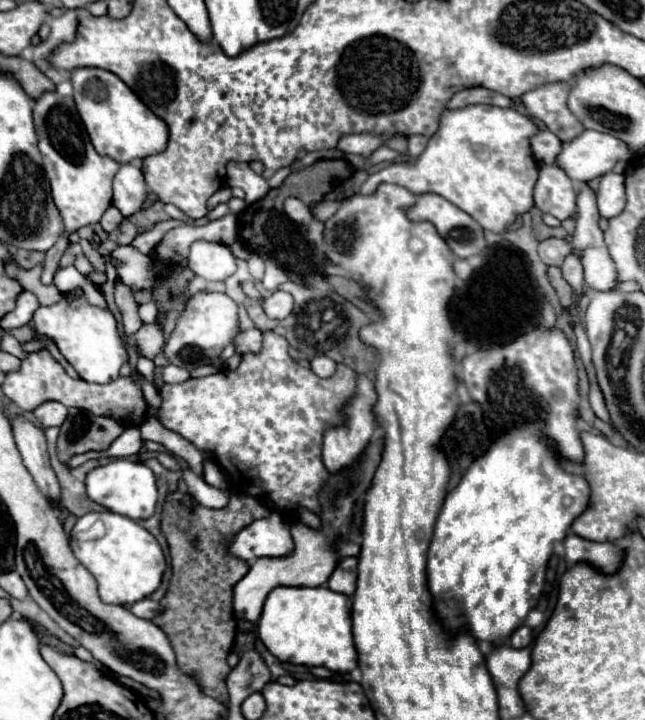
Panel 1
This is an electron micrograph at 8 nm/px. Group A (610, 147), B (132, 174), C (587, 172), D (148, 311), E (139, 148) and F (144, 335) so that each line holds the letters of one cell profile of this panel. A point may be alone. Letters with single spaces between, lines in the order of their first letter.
A C
B
D
E
F

